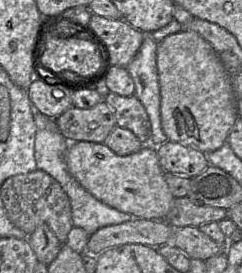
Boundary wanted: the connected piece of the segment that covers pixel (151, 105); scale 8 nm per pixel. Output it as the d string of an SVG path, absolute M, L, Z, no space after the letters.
M144 34L143 43L126 67L134 81L134 95L143 104L152 129L151 145L160 146L168 141L162 126L160 116L160 88L157 71L157 43L151 34Z

